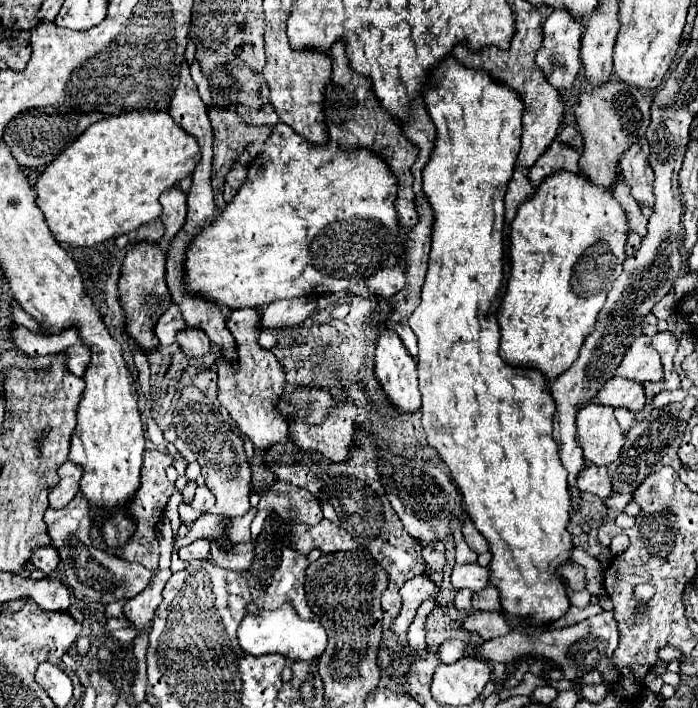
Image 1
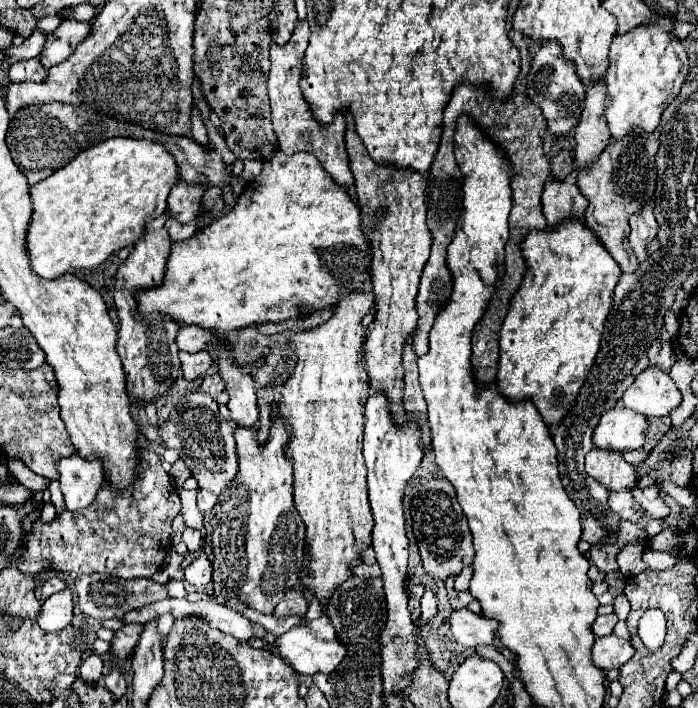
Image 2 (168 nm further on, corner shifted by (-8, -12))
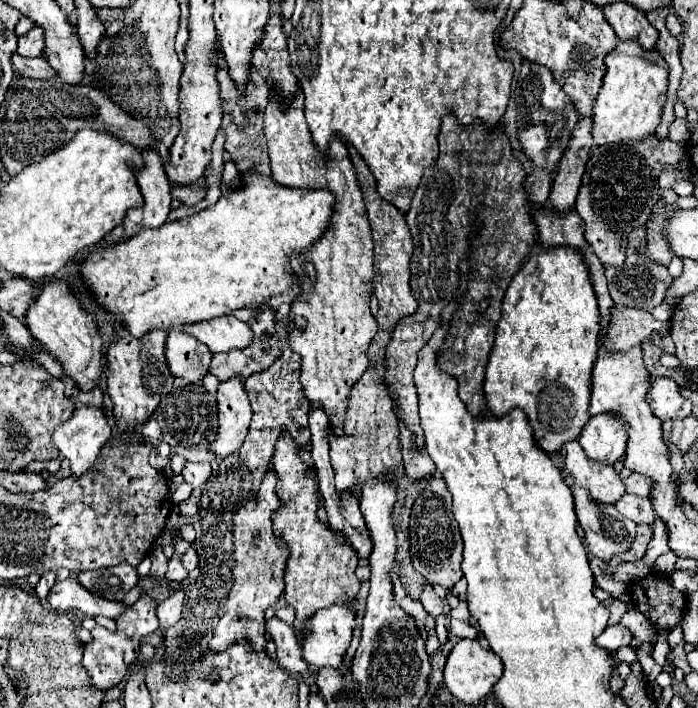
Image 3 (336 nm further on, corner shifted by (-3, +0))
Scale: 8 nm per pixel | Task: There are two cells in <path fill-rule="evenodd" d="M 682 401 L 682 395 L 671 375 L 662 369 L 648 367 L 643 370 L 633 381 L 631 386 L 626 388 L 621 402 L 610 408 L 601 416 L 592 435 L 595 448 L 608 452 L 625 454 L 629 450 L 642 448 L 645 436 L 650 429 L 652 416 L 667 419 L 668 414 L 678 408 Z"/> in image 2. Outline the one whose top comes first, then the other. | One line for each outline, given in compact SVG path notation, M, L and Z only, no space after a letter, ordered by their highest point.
M656 367L645 368L621 397L622 405L649 419L652 416L667 419L681 401L681 391L671 375Z
M620 402L599 419L592 435L594 447L623 454L642 448L650 424L648 417L643 417Z

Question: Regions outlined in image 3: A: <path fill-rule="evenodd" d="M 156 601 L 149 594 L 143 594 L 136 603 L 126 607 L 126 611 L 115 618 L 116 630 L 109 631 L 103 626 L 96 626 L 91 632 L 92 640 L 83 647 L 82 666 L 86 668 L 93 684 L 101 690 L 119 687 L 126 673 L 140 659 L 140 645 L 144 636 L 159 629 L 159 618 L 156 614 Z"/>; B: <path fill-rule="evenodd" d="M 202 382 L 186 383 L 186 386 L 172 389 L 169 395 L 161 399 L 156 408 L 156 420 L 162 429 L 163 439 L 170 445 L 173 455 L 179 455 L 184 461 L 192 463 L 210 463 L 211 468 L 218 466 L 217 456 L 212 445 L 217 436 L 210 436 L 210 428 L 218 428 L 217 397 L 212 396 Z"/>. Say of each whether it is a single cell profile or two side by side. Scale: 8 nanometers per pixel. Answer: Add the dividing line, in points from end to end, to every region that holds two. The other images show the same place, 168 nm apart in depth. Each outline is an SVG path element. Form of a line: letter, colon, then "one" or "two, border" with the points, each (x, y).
A: one
B: one

